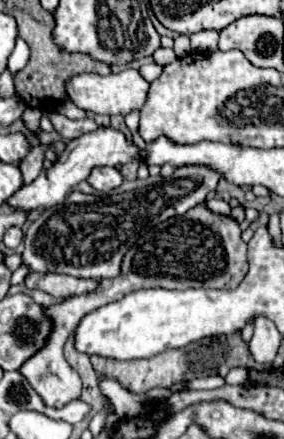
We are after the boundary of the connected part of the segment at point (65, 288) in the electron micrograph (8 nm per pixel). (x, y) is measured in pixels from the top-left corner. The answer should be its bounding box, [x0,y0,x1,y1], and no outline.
[25,272,99,298]

